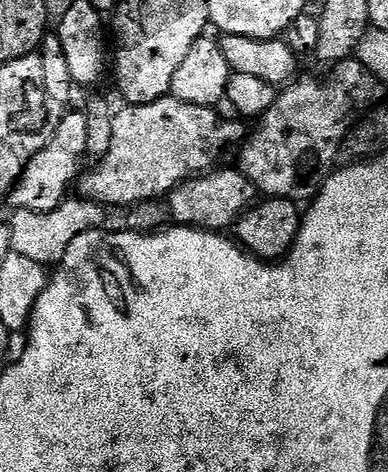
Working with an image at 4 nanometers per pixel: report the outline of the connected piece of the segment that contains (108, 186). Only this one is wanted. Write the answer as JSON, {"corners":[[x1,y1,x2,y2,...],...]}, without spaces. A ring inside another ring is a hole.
{"corners":[[171,94,149,104,128,104,121,112,119,109,114,115,110,148,93,163,96,165,89,172,87,169,79,177,79,195,96,204,113,204,121,209,142,200,167,197,189,176,209,171,227,144,241,143,246,132,239,124,241,121,223,120,216,111,215,107,182,102]]}

